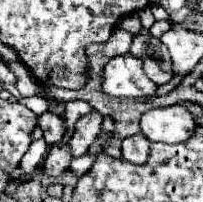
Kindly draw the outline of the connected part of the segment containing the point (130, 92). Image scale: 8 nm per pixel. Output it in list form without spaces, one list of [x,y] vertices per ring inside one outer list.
[[[118,55],[110,59],[102,73],[102,93],[118,99],[136,99],[142,95],[154,95],[156,85],[144,75],[138,59]]]

